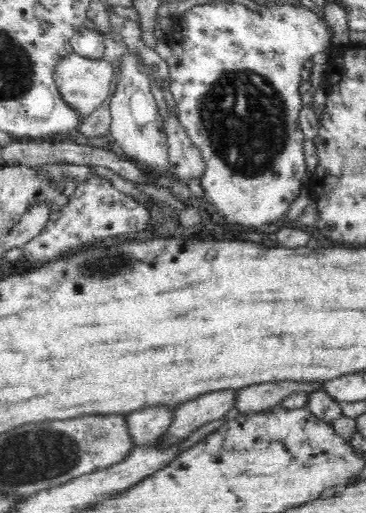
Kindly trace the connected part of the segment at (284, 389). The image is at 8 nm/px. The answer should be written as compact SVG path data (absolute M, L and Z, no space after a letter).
M319 382L303 383L262 383L261 385L249 385L233 393L233 405L240 414L259 413L275 407L293 393L302 391L308 394L311 391L322 389Z

